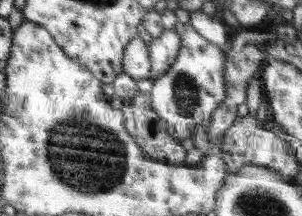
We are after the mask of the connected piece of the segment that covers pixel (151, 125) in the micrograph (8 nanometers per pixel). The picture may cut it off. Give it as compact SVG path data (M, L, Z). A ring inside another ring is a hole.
M139 91L121 110L126 115L126 128L131 138L148 157L166 162L167 164L182 164L186 150L180 141L164 130L157 113L151 108L148 92Z

